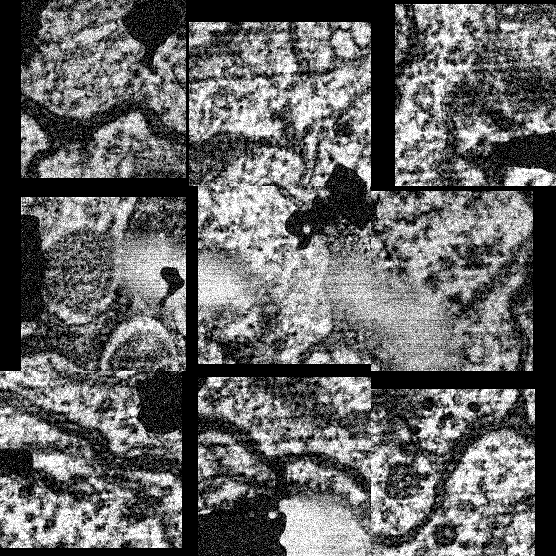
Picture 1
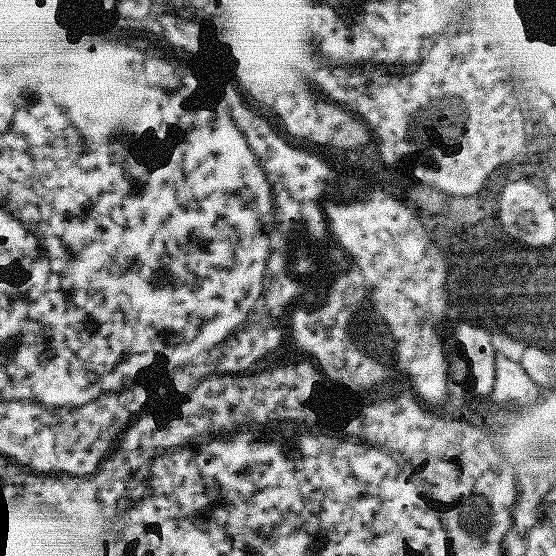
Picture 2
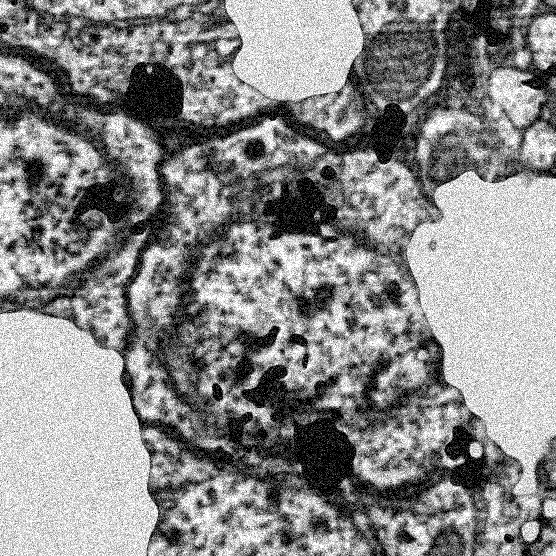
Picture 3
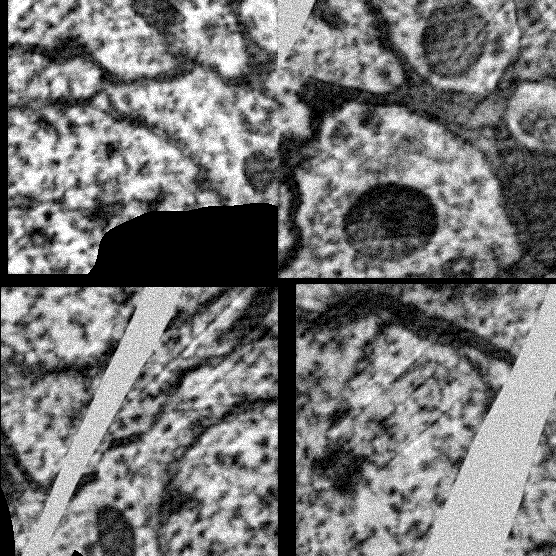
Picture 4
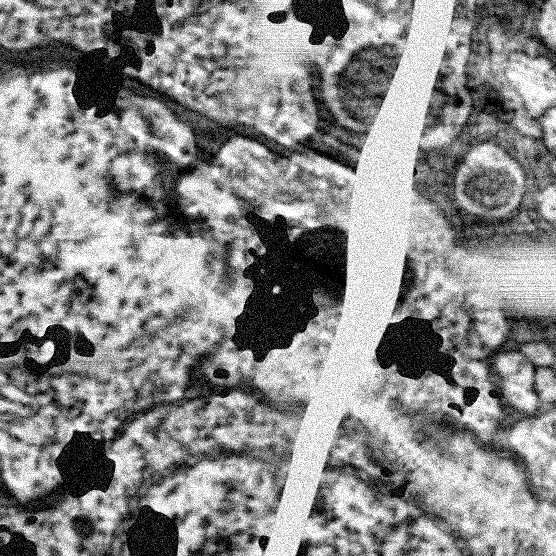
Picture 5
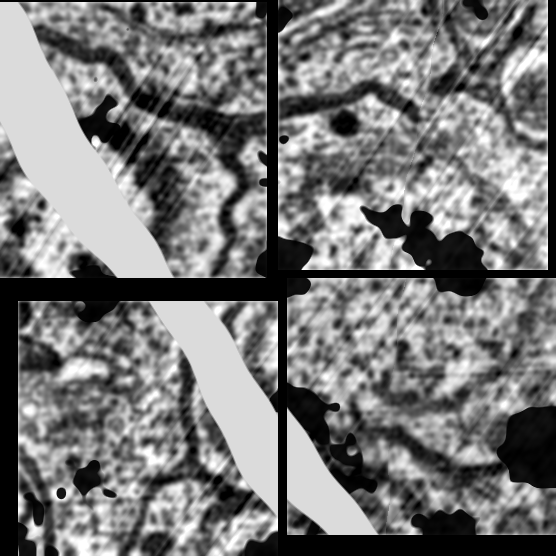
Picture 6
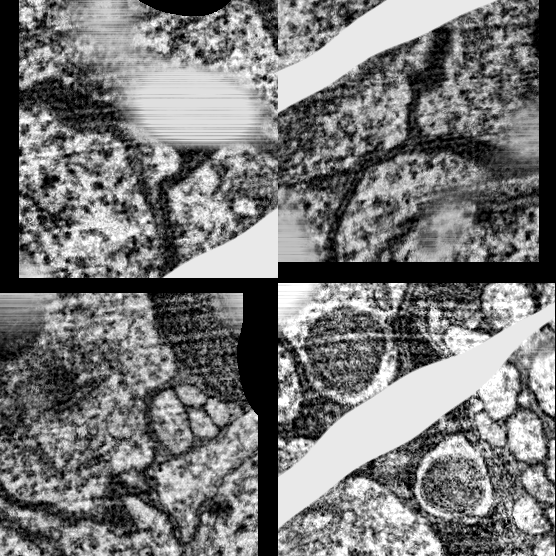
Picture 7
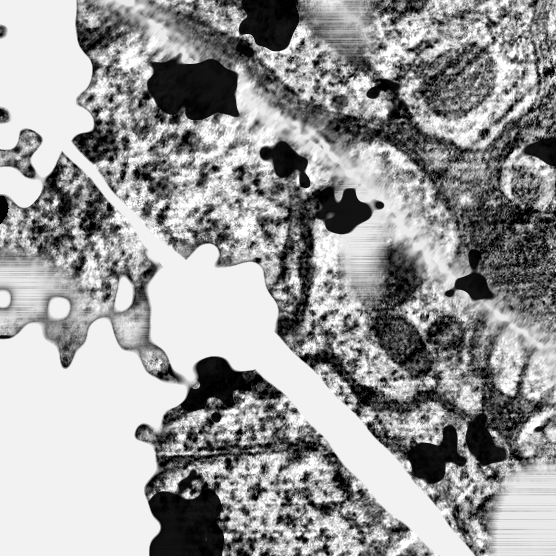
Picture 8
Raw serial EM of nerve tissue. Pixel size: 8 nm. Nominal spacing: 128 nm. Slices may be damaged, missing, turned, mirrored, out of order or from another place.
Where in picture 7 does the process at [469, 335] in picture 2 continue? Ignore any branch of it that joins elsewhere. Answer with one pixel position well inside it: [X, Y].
[168, 419]

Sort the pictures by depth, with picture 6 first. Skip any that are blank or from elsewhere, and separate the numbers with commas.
6, 3, 1, 7, 5, 4, 8, 2

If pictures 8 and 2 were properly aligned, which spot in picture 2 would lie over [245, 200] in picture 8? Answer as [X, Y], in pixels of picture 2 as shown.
[221, 212]

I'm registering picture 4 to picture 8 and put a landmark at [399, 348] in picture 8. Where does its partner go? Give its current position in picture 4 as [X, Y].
[140, 4]

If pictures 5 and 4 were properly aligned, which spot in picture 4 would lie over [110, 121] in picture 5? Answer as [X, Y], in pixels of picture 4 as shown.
[433, 382]

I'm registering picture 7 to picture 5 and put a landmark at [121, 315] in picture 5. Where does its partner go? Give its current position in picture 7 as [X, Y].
[326, 35]

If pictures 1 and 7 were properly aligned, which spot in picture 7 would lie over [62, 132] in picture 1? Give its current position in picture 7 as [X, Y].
[180, 152]

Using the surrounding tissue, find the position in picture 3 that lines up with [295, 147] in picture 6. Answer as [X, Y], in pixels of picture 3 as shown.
[205, 169]

